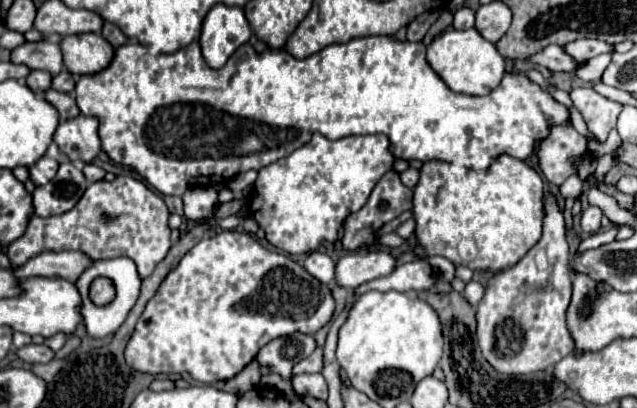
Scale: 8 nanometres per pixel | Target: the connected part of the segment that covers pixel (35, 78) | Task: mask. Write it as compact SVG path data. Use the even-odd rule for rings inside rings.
M30 71L28 79L26 79L26 85L34 91L34 93L44 93L46 89L50 89L52 85L52 75L46 73L46 71Z

